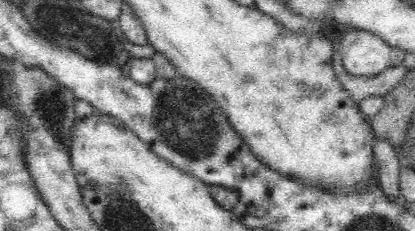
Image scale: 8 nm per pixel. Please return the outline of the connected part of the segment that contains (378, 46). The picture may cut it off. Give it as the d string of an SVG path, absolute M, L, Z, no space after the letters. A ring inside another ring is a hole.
M348 30L340 44L343 67L349 75L373 77L390 66L392 47L368 31Z

